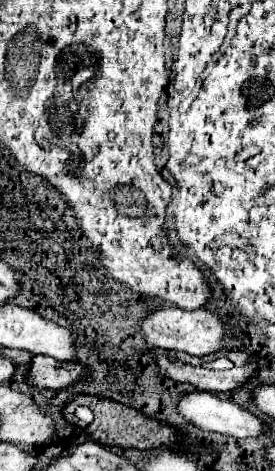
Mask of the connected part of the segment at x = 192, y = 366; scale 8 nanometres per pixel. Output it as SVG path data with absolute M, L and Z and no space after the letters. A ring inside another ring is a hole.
M150 348L152 356L156 358L156 366L160 368L160 374L174 380L174 382L186 382L192 384L198 390L206 392L228 392L238 388L244 380L248 380L256 372L256 358L248 356L246 352L234 352L234 362L226 358L224 352L208 354L204 358L196 358L184 352L174 352L174 350L160 350L160 348ZM224 362L224 364L220 364Z

